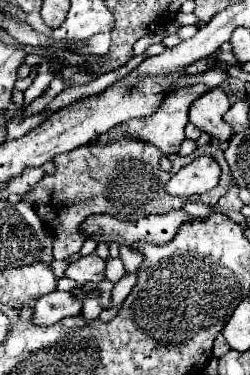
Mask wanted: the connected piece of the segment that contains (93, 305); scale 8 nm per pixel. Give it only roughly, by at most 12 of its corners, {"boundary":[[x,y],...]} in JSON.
{"boundary":[[92,289],[84,305],[82,317],[96,319],[102,311],[100,291]]}

